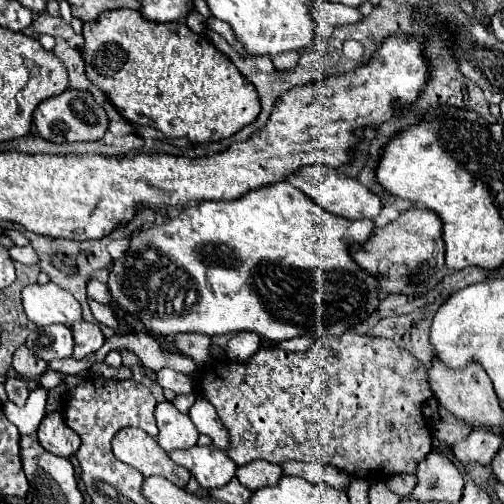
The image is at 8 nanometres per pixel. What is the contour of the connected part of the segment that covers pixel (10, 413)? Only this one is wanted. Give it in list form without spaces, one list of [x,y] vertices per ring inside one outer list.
[[[36,388],[30,392],[26,404],[20,408],[8,400],[4,404],[4,414],[20,430],[20,434],[32,434],[34,424],[38,426],[46,414],[46,410],[44,410],[46,398],[48,398],[48,392],[44,388]]]

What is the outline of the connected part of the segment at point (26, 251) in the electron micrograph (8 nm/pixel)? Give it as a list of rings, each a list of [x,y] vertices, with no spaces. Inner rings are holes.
[[[14,246],[10,250],[10,256],[12,256],[12,260],[16,260],[24,266],[36,266],[38,264],[38,256],[36,256],[36,250],[32,246],[24,246],[24,248]]]

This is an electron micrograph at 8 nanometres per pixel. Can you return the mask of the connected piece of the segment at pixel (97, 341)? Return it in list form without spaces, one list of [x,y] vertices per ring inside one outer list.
[[[80,320],[72,326],[74,332],[74,358],[86,358],[104,344],[104,334],[92,322]]]

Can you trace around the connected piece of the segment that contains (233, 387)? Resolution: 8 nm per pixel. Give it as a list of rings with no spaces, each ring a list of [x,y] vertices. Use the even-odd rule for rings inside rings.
[[[348,330],[346,334],[338,336],[338,338],[328,338],[328,346],[324,340],[316,340],[308,350],[304,352],[284,352],[280,348],[260,348],[250,360],[246,362],[228,362],[228,360],[216,360],[206,364],[204,368],[198,370],[196,376],[196,390],[202,398],[206,398],[218,412],[224,428],[228,430],[230,436],[230,444],[228,444],[228,456],[236,462],[236,466],[242,466],[246,462],[252,460],[268,460],[274,464],[284,464],[284,462],[314,462],[314,464],[322,464],[336,466],[342,472],[346,472],[352,478],[364,478],[364,480],[386,480],[392,474],[414,474],[416,466],[420,460],[424,460],[428,456],[428,452],[432,450],[432,424],[424,418],[422,414],[422,404],[426,400],[430,400],[434,396],[434,392],[430,390],[428,378],[426,378],[426,368],[420,360],[416,360],[408,350],[396,346],[392,340],[388,338],[378,338],[378,336],[366,336],[366,334],[356,334],[352,330]]]

